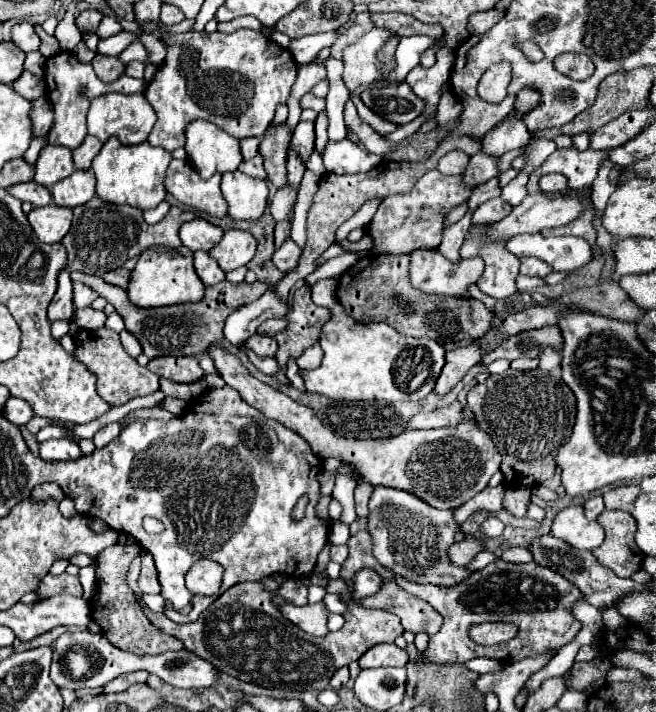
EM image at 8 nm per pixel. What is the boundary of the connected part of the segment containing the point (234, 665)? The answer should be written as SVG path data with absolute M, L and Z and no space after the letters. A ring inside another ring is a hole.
M287 578L275 592L269 592L269 590L265 590L265 586L261 584L261 582L241 582L241 584L235 584L233 588L229 588L227 592L223 592L213 604L211 604L211 608L207 608L207 612L203 612L203 616L199 616L199 620L197 622L191 622L191 624L175 624L175 622L171 622L165 614L155 614L155 612L149 612L147 608L145 608L145 612L147 612L147 616L149 616L149 620L159 628L159 630L163 630L165 634L169 634L169 636L175 636L177 640L181 640L183 644L185 644L185 648L189 650L189 652L193 652L193 654L197 654L197 656L203 656L207 662L211 662L217 670L221 670L221 672L225 672L225 674L229 674L229 676L233 676L233 678L239 678L239 680L245 680L245 682L251 682L251 684L257 684L257 686L263 686L263 688L283 688L283 690L317 690L317 692L321 692L321 690L325 690L327 686L329 686L329 680L331 680L331 676L339 670L339 668L343 668L343 666L347 666L347 664L351 664L353 660L359 660L369 648L373 648L375 644L381 644L381 642L393 642L397 636L401 636L403 634L403 626L401 626L401 622L399 622L399 618L395 616L395 614L389 614L389 612L379 612L379 610L365 610L365 608L361 607L358 603L357 598L354 601L354 594L350 593L347 584L345 584L344 580L337 580L330 583L327 588L327 591L330 593L334 593L337 595L341 595L345 593L347 595L347 599L344 601L347 607L347 612L343 615L345 622L343 628L339 630L339 632L329 632L327 636L321 636L321 638L317 638L317 636L309 636L309 634L305 634L303 630L299 630L293 622L289 622L283 614L281 614L281 606L279 604L275 604L273 602L273 596L279 596L279 598L283 598L287 604L296 604L297 606L306 605L308 603L308 588L301 582L301 580L297 580L297 578Z

